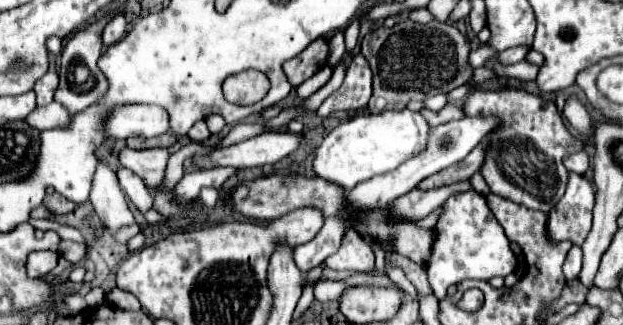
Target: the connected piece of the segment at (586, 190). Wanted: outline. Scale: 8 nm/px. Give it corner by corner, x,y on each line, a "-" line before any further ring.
569,173
567,181
567,191
563,199
547,213
547,239
549,243
559,243
559,241
573,241
573,245
583,245
589,229
591,229
591,215
593,215
593,205
595,205
595,191
593,185
579,173

